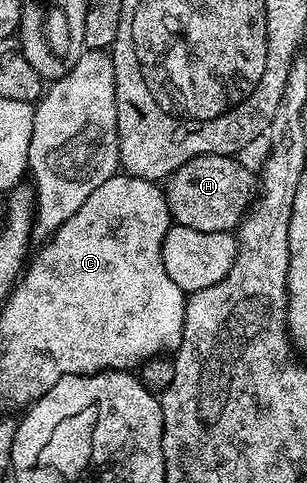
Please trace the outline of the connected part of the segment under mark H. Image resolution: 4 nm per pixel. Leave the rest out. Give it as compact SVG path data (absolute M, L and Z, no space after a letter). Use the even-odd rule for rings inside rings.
M202 154L198 158L190 158L174 174L163 181L164 196L168 199L168 209L175 223L190 226L190 230L203 232L232 232L239 229L240 221L248 215L257 195L258 180L244 164L239 164L236 156L223 156L222 154Z

